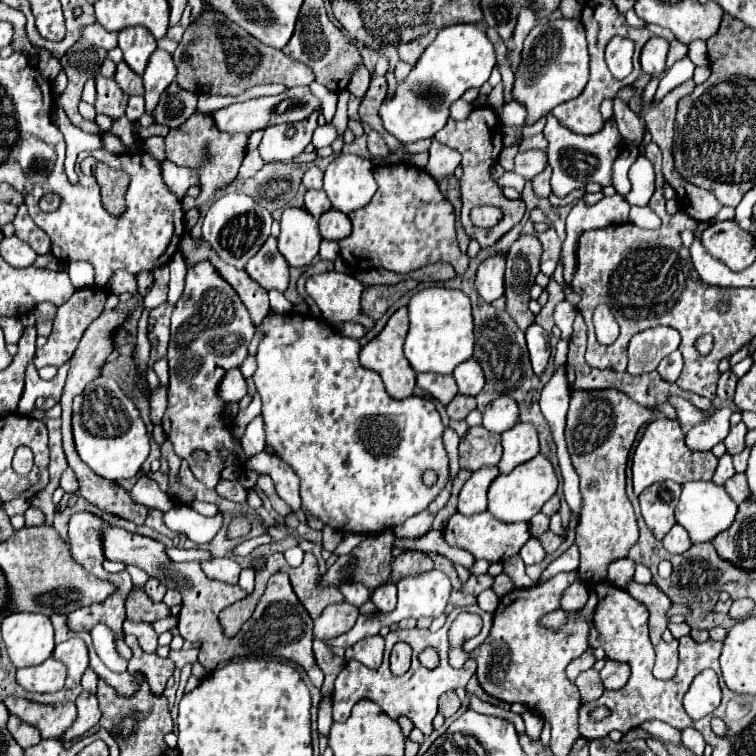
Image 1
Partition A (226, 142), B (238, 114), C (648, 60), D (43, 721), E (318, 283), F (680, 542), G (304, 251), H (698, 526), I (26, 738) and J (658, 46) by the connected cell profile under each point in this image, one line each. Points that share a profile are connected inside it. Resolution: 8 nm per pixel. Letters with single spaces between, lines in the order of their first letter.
A
B
C J
D
E
F
G
H
I

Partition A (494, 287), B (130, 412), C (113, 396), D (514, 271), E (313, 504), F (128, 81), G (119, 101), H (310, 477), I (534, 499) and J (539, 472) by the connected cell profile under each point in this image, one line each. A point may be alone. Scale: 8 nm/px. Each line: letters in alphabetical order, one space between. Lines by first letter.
A
B C
D
E H
F
G
I J

